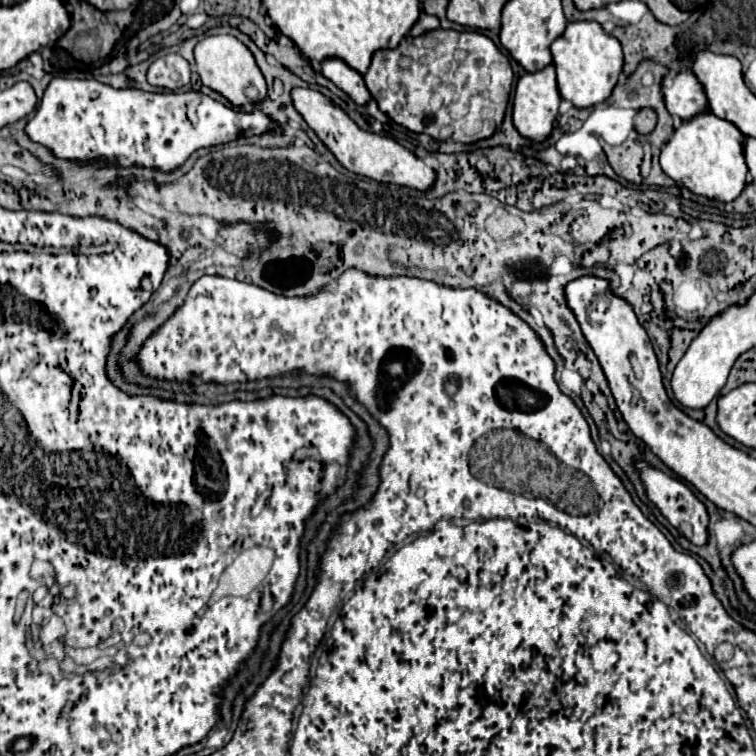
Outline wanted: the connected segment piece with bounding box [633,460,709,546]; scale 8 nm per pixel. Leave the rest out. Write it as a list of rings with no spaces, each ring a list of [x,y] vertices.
[[[635,460],[635,470],[639,472],[639,478],[645,486],[645,494],[649,496],[649,500],[659,508],[659,512],[669,520],[669,524],[673,528],[677,528],[689,542],[697,544],[697,546],[703,546],[707,542],[707,524],[709,524],[709,516],[707,516],[707,510],[705,506],[697,500],[697,496],[689,490],[687,484],[683,484],[681,480],[677,478],[671,478],[667,476],[665,472],[653,468],[649,462],[645,460]]]

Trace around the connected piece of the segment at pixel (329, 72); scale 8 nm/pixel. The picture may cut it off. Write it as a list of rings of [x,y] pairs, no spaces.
[[[325,58],[321,62],[323,76],[329,78],[333,84],[337,84],[341,90],[345,90],[357,104],[365,104],[371,100],[371,94],[363,82],[363,76],[353,70],[349,64],[345,64],[339,58]]]

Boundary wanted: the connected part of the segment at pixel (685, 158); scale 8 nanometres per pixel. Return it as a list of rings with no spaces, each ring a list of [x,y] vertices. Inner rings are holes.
[[[705,110],[695,118],[681,122],[671,140],[661,150],[661,168],[669,178],[683,182],[695,194],[731,202],[741,194],[741,188],[747,182],[743,142],[745,136],[733,122],[715,116],[711,110]]]

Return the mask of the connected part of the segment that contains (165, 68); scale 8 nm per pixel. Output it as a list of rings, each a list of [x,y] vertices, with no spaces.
[[[167,54],[157,58],[149,70],[147,70],[147,82],[157,88],[167,90],[179,90],[189,84],[191,70],[183,56],[179,54]]]

